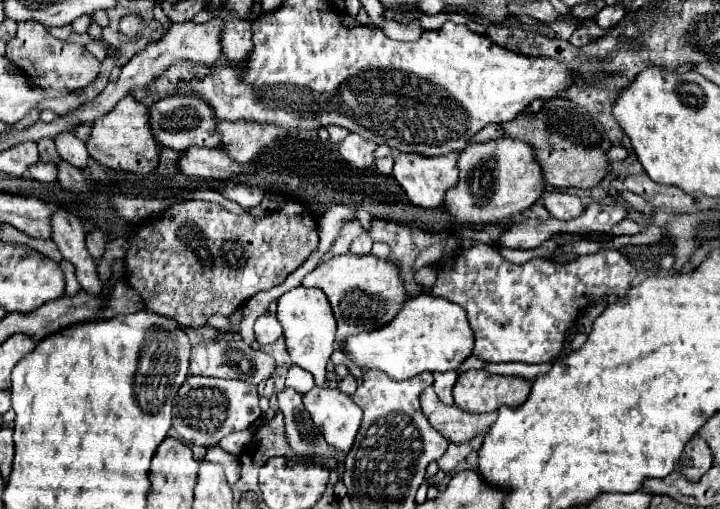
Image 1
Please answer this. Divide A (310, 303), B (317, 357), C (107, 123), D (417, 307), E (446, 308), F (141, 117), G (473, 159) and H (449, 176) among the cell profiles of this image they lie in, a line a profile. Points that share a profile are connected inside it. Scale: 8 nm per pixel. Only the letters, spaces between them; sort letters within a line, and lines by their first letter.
A B
C F
D E
G
H

